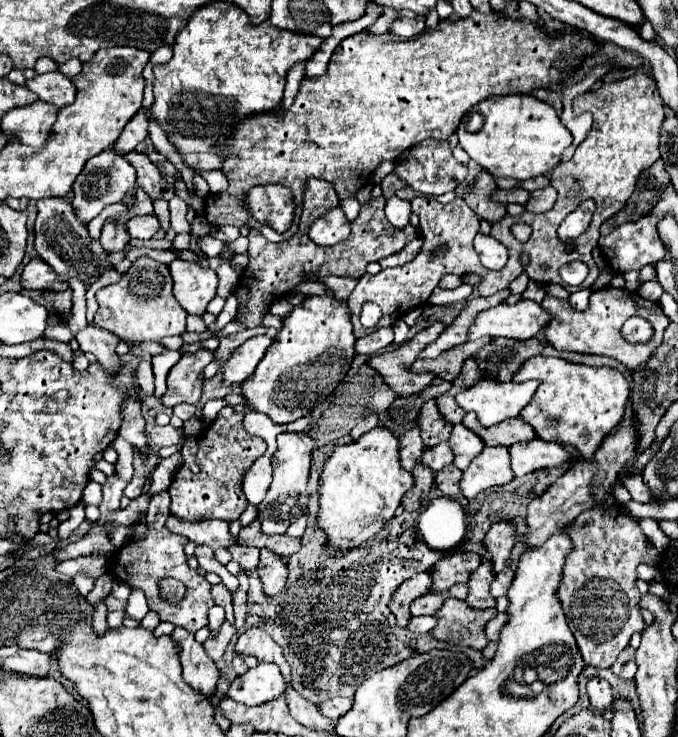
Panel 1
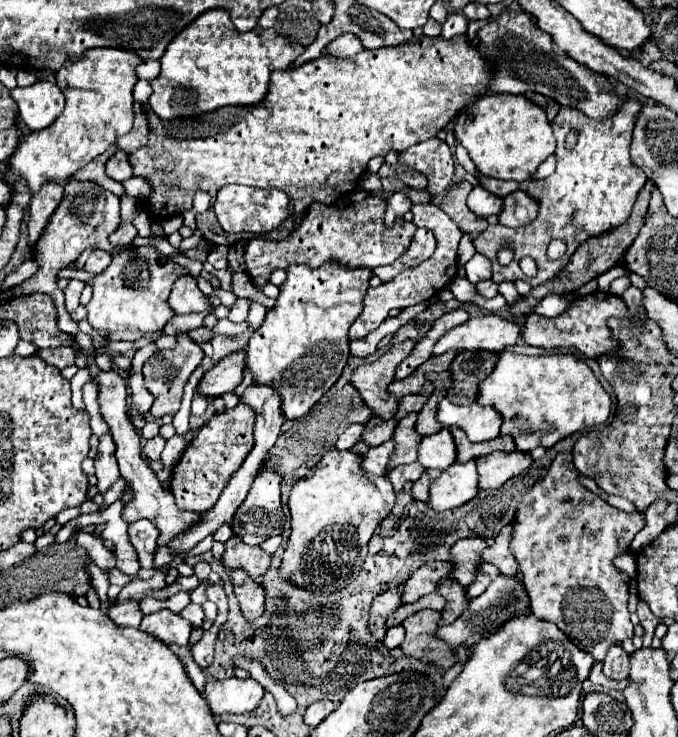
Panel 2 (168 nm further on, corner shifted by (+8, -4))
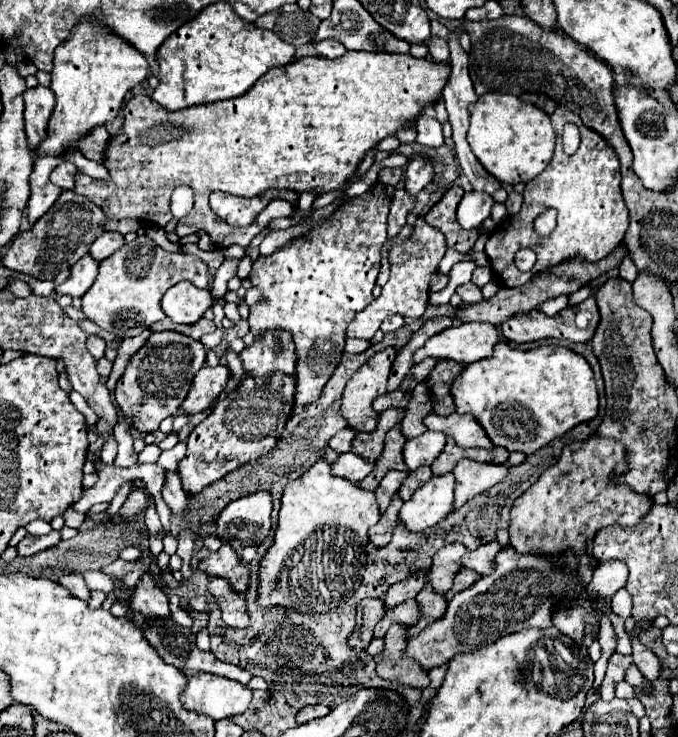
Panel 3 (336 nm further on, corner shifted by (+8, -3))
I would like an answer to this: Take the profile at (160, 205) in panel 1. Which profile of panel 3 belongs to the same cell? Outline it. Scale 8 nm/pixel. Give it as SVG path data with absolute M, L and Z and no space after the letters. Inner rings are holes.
M64 161L50 173L50 181L66 191L74 187L74 173L76 173L76 167L70 161Z

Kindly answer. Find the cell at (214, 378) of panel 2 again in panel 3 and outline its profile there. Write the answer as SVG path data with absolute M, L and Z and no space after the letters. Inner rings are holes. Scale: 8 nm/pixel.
M226 365L202 367L190 385L190 391L182 403L182 411L186 415L196 415L208 409L218 399L220 391L226 387L228 377L230 369Z

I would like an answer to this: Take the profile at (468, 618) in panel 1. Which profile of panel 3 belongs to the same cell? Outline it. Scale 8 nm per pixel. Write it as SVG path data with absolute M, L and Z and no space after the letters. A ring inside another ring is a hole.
M392 625L384 635L384 649L376 657L376 673L382 679L398 681L402 685L424 689L430 679L428 673L422 673L414 661L410 661L404 653L406 647L406 629L402 625Z

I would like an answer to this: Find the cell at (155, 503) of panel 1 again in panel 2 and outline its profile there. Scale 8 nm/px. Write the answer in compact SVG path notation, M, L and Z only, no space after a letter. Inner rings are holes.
M138 520L128 526L128 536L132 546L138 552L138 560L142 568L150 568L150 562L154 562L154 552L156 552L156 538L158 538L158 528L150 520Z

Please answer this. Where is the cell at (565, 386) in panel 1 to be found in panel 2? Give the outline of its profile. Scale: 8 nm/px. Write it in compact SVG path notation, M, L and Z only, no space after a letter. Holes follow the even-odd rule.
M510 350L500 352L498 366L482 382L478 400L484 406L494 404L502 412L502 434L510 434L522 452L536 446L550 448L574 432L594 428L606 422L612 410L610 394L582 360L574 356L520 356Z

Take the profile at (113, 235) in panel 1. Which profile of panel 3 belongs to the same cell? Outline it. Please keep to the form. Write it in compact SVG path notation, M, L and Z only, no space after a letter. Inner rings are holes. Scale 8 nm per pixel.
M86 255L82 257L82 261L78 261L78 265L74 265L70 279L66 279L62 285L56 287L56 293L82 297L90 289L90 285L96 281L96 275L98 275L98 263L92 261L90 255Z

